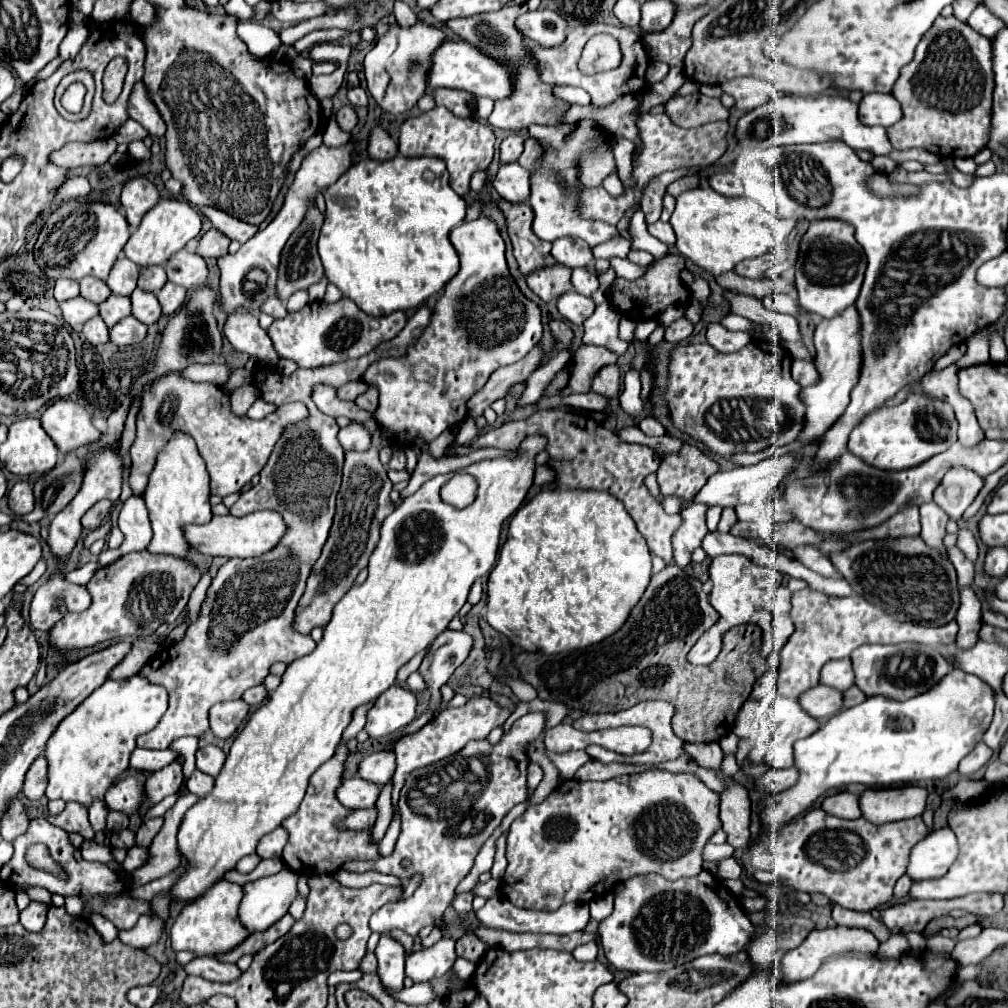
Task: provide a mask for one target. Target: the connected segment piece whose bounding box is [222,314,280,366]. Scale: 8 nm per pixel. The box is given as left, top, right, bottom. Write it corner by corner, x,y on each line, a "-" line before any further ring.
230,314
222,328
228,342
250,356
256,356
262,364
278,364
280,356
274,350
274,342
266,330
260,328
258,316
252,314

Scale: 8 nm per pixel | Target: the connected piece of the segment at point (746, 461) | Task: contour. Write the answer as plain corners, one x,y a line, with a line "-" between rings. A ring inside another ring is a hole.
764,450
764,452
758,452
758,454
736,454
730,460
736,462
736,464
740,464
740,466
750,466
750,464
758,464
760,460
764,460
768,456
770,456
770,452

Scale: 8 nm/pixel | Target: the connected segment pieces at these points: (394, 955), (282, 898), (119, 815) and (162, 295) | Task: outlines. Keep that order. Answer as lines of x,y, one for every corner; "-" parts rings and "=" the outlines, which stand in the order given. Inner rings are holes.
382,934
380,942
376,946
376,958
378,958
378,976
382,978
382,984
388,990
400,992
402,980
404,980
404,946
392,938
390,934
=
284,868
272,876
266,876
256,882
246,884
244,886
244,900
240,904
240,920
250,928
250,932
262,932
262,930
270,928
284,914
288,914
290,904
298,896
296,884
298,884
298,872
292,872
290,868
=
104,802
106,810
108,810
108,816
106,816
106,828
108,830
114,830
114,832
120,832
124,828
128,828
128,816
124,812
118,812
118,810
110,810
108,804
=
168,282
168,284
158,292
158,302
160,302
164,314
168,314
168,316
176,314
176,312
182,308
182,304
186,302
186,288

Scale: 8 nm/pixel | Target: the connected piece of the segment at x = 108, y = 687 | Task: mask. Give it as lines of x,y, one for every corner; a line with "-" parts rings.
134,676
124,682
106,680
72,714
68,714
50,736
44,758
48,762
48,800
78,802
86,808
94,800
104,802
106,790
128,768
128,758
140,734
156,728
168,708
168,692
162,686

